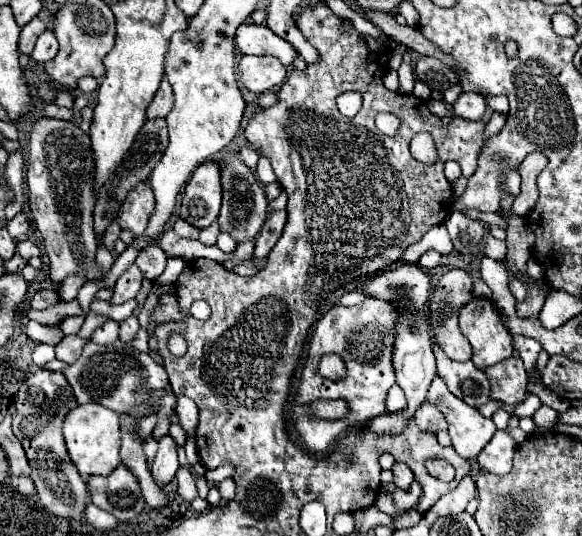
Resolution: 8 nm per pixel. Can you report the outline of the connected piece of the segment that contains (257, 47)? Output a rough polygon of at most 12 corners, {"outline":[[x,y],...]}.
{"outline":[[242,24],[236,46],[242,54],[274,56],[286,68],[298,50],[268,26]]}

